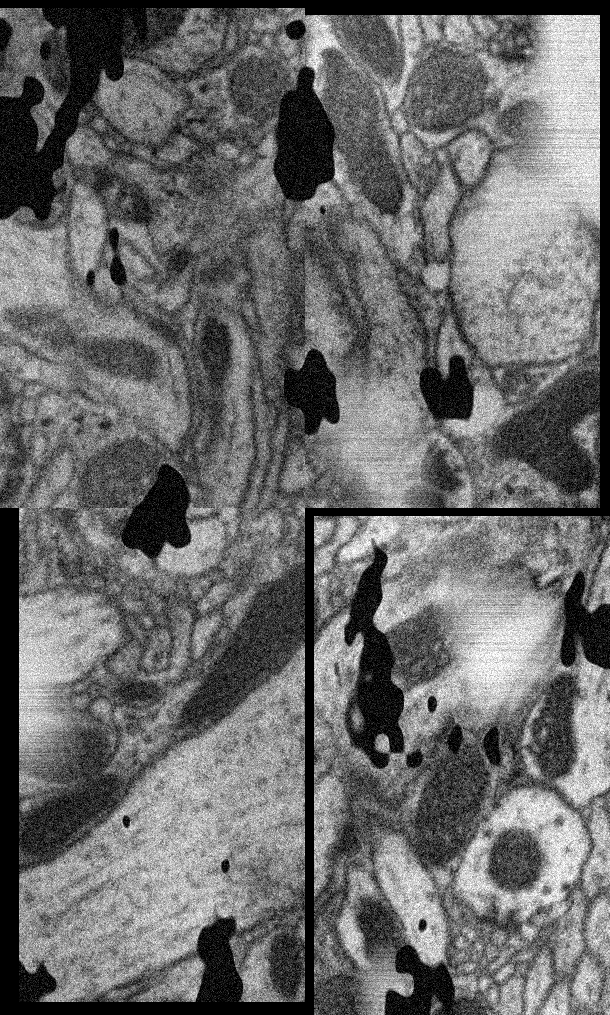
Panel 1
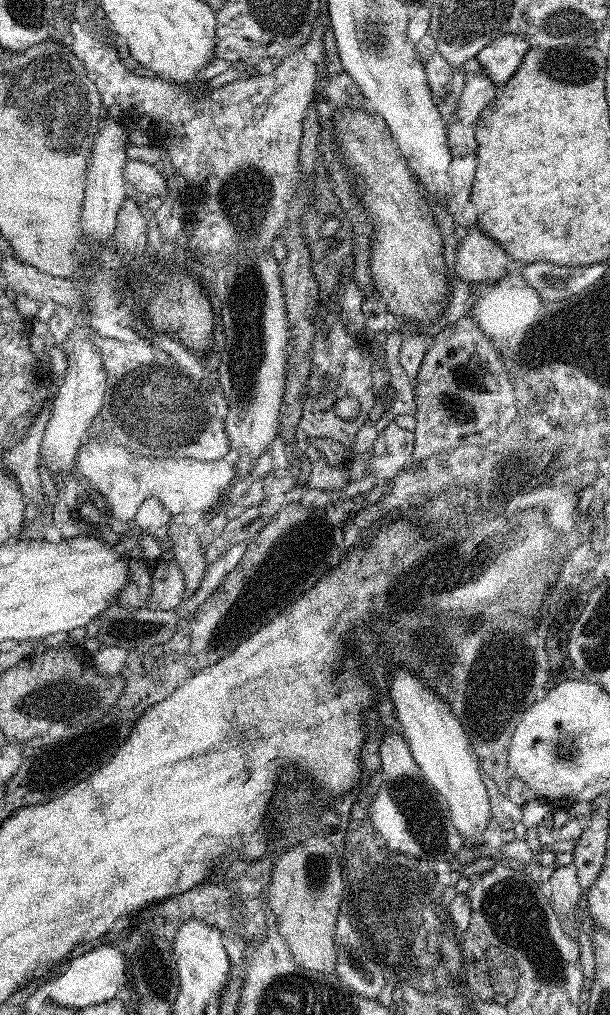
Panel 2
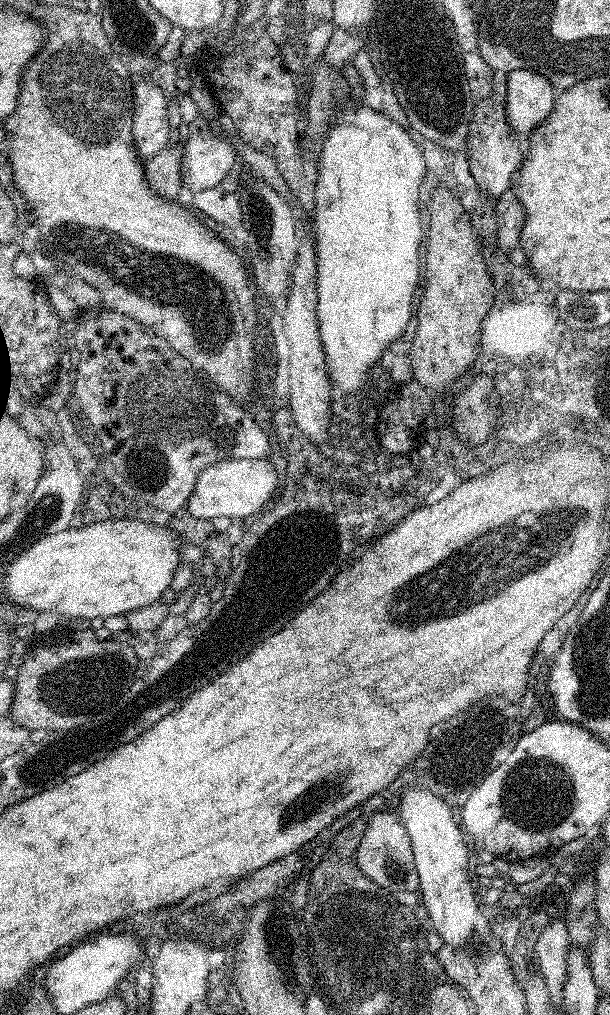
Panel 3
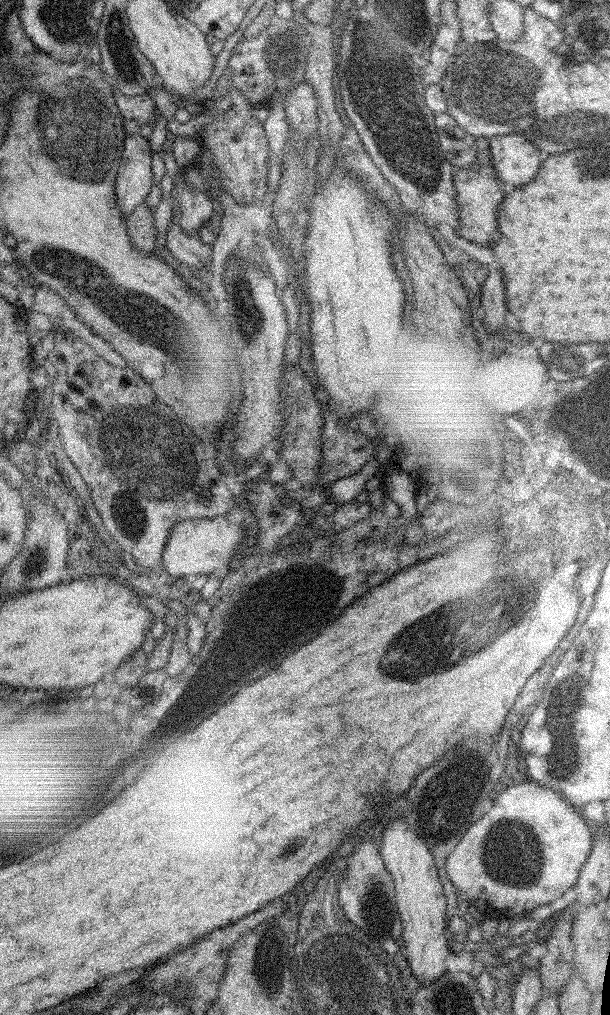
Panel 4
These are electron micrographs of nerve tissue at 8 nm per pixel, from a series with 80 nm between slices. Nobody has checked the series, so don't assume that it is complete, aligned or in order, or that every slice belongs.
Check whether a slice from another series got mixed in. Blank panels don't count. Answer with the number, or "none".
none

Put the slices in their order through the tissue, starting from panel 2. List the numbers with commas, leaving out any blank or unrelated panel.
2, 1, 4, 3

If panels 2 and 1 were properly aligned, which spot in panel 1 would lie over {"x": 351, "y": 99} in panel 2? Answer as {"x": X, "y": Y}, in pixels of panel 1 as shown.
{"x": 326, "y": 189}

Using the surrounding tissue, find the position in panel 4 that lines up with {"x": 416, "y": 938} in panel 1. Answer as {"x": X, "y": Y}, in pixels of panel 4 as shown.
{"x": 410, "y": 903}

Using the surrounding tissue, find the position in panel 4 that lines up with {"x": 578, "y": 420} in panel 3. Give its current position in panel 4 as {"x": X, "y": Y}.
{"x": 560, "y": 472}

